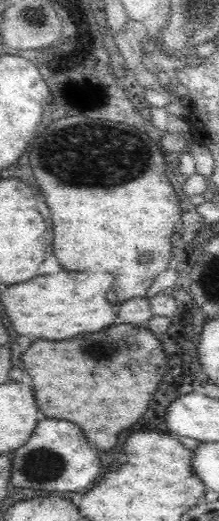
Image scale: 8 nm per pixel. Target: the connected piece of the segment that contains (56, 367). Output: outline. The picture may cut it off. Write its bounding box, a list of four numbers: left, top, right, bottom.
[22,322,167,451]

